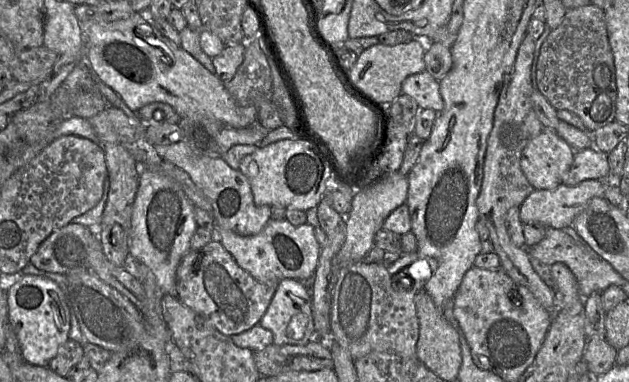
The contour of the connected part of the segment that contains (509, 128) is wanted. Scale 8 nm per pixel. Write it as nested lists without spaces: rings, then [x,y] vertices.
[[[526,33],[517,51],[510,71],[504,76],[498,103],[493,117],[493,126],[488,136],[483,167],[483,181],[477,199],[479,219],[487,226],[494,252],[498,254],[501,268],[517,284],[528,288],[540,304],[553,316],[556,311],[556,294],[536,273],[526,247],[516,246],[508,233],[506,218],[512,207],[520,207],[522,202],[535,190],[521,168],[521,155],[526,145],[543,129],[532,103],[534,87],[531,68],[536,40]]]

